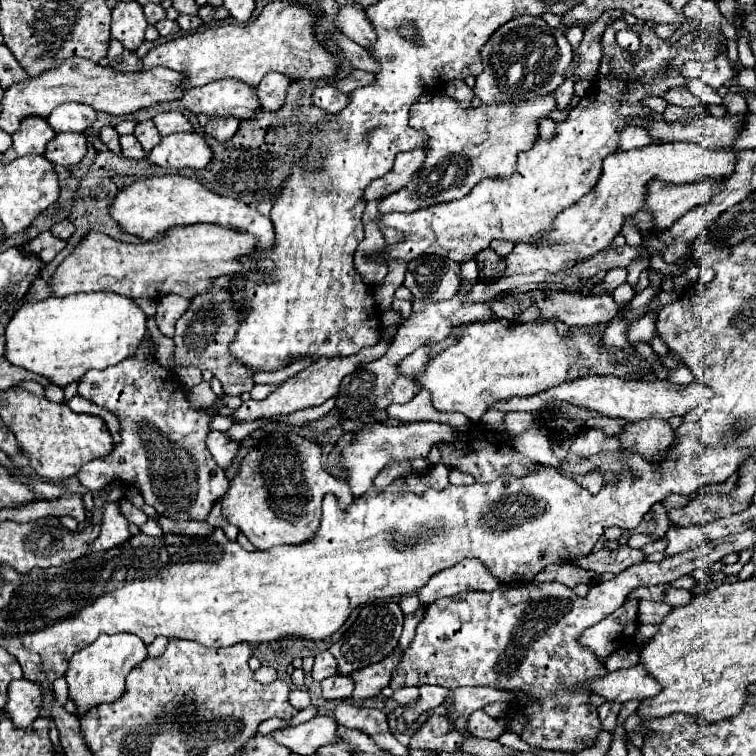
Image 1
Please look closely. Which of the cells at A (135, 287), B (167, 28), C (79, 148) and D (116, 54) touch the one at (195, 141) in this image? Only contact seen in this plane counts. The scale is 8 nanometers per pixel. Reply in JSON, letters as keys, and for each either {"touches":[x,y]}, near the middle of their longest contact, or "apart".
{"A":"apart","B":"apart","C":"apart","D":"apart"}

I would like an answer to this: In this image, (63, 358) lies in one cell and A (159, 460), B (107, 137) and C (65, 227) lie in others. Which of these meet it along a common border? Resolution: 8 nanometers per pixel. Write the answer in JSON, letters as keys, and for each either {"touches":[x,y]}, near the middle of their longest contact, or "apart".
{"A":{"touches":[116,364]},"B":"apart","C":"apart"}

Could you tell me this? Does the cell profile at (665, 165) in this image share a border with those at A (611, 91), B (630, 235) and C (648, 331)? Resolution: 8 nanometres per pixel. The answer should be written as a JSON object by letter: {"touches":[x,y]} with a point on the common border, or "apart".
{"A":{"touches":[580,198]},"B":{"touches":[623,222]},"C":"apart"}

